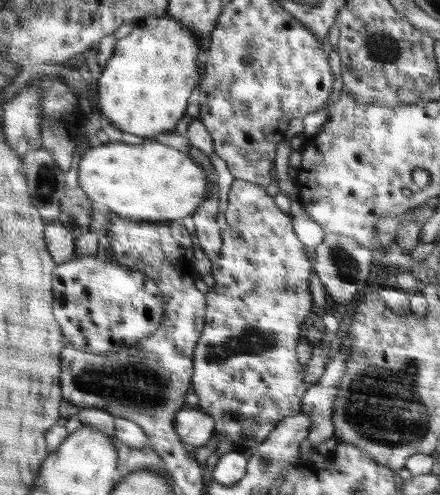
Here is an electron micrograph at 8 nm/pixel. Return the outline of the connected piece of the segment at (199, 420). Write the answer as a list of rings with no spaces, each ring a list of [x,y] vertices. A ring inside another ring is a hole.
[[[185,406],[178,411],[174,419],[174,430],[178,432],[180,440],[195,448],[204,447],[214,436],[214,418],[198,407]]]

